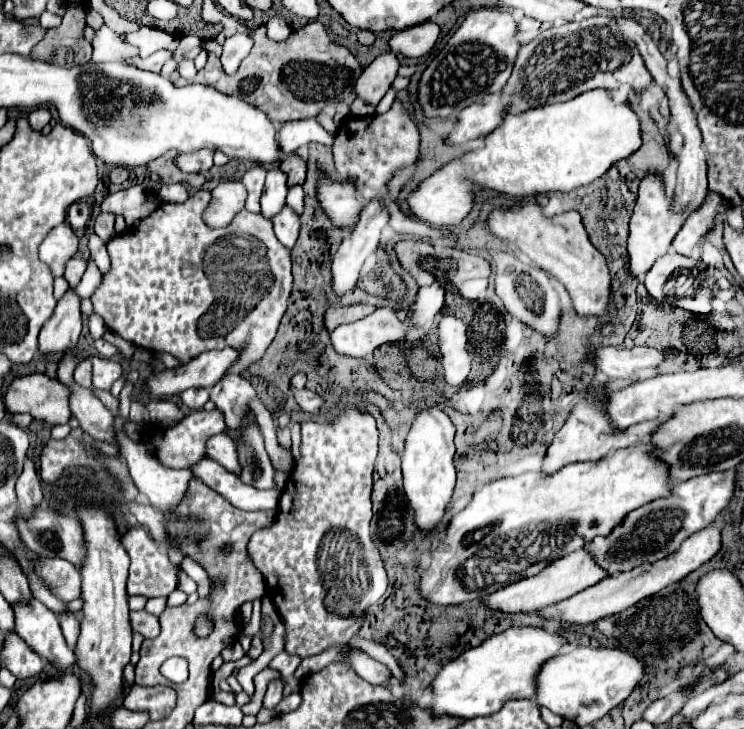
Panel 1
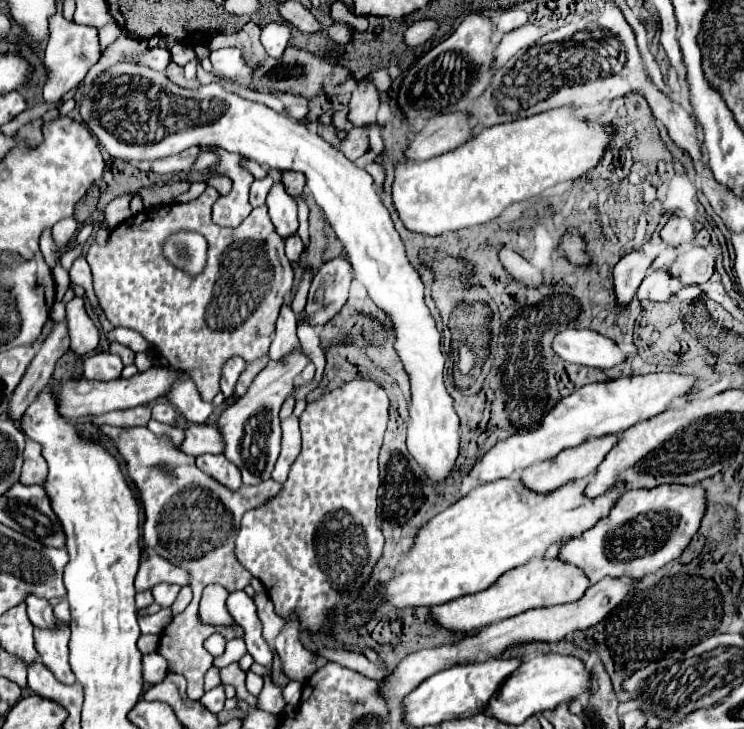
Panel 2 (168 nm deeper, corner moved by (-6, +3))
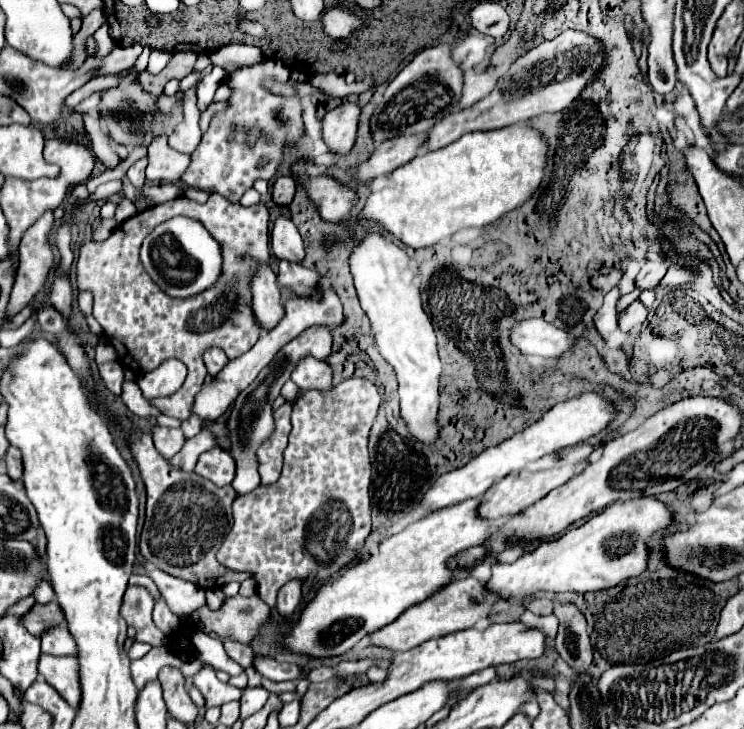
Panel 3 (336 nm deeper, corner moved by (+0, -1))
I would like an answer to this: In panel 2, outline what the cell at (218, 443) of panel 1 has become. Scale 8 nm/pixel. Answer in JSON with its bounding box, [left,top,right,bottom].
[181,425,223,457]

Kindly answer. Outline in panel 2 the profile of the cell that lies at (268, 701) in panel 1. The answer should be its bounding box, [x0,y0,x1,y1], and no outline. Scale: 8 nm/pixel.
[275,623,327,683]

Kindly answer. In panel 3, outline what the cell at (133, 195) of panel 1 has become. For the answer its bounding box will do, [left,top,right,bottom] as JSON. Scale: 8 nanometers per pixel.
[7,211,57,317]

